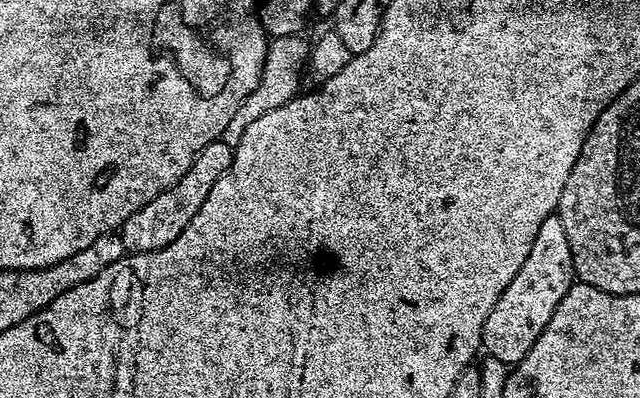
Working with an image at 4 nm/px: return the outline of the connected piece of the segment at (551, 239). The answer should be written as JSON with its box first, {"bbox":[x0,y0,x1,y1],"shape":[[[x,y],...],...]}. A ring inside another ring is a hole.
{"bbox":[482,213,575,362],"shape":[[[558,213],[550,214],[537,231],[533,248],[529,248],[529,256],[525,264],[521,264],[521,272],[513,276],[509,288],[501,292],[501,300],[493,304],[493,312],[489,312],[485,319],[482,349],[487,350],[490,357],[502,362],[520,362],[529,348],[537,344],[537,336],[545,332],[545,324],[553,320],[557,304],[561,304],[565,292],[569,292],[575,281],[573,256],[569,252],[569,240],[565,240],[565,228],[561,225]]]}

